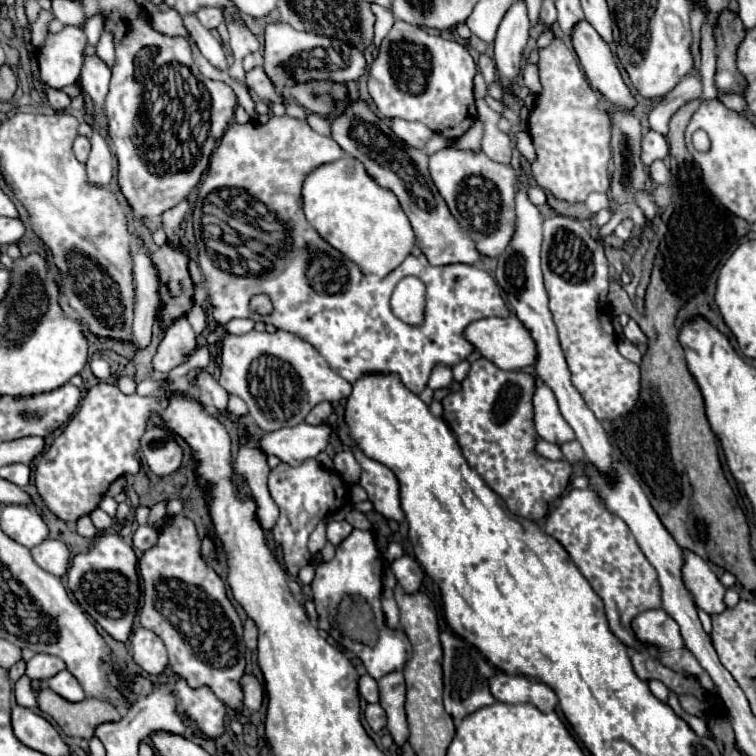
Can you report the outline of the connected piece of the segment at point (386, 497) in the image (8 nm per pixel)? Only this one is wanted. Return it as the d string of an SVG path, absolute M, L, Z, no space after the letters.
M359 447L353 449L353 455L363 469L359 485L367 491L371 503L375 505L375 511L397 523L405 521L405 513L399 501L399 481L395 473L383 463L369 459Z

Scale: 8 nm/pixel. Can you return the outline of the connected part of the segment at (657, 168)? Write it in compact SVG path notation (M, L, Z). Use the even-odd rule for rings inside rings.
M655 161L651 167L651 179L655 181L655 183L667 183L669 181L669 167L665 165L665 161Z

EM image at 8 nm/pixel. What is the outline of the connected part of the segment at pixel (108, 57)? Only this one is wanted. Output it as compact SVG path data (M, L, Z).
M105 29L103 33L101 33L101 39L99 39L99 43L97 43L97 55L111 67L113 65L113 55L115 55L115 51L113 51L113 33L109 31L109 29Z

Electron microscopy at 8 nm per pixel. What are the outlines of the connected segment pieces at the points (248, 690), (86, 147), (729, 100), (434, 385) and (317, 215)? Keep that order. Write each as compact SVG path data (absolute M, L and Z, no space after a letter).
M243 675L239 681L243 689L243 705L247 711L257 711L263 703L263 689L253 675Z
M79 135L79 137L75 139L75 143L73 143L73 151L75 151L75 157L77 157L81 163L85 163L87 157L89 157L89 151L91 151L91 141L89 141L89 137Z
M723 93L723 101L721 101L727 109L739 113L741 117L745 117L745 109L747 109L747 103L745 99L739 95L739 93Z
M437 365L429 377L429 387L435 391L435 389L443 389L443 387L449 387L453 383L453 373L449 367L441 367Z
M345 155L333 163L321 165L317 169L313 169L303 183L303 207L305 207L305 215L307 221L317 229L317 233L331 243L337 251L341 251L347 259L355 261L361 269L361 273L369 279L369 281L379 281L385 275L389 275L393 269L397 269L407 255L411 255L413 247L415 247L415 233L409 225L407 215L403 213L397 197L379 187L365 171L363 163L359 163L357 159Z

